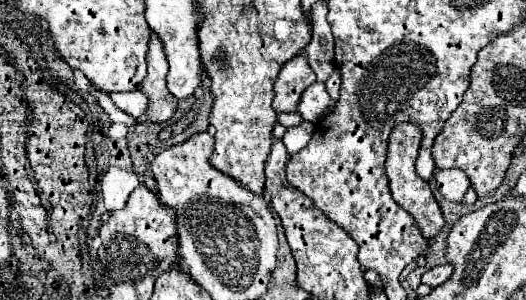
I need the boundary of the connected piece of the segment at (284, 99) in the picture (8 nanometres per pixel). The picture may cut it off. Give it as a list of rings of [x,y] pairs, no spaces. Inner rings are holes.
[[[296,56],[290,62],[284,64],[284,68],[280,70],[280,76],[274,84],[276,88],[276,98],[272,102],[272,108],[280,114],[280,112],[296,112],[298,110],[298,102],[302,92],[316,82],[316,74],[310,68],[308,60],[304,56]]]

